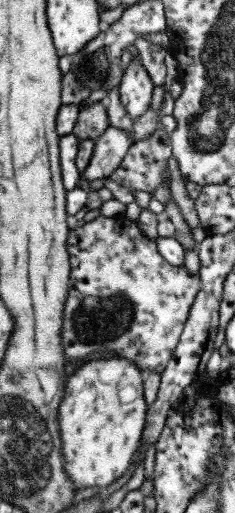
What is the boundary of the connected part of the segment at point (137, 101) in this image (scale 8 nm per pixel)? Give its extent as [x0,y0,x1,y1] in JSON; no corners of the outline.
[119,57,155,121]

